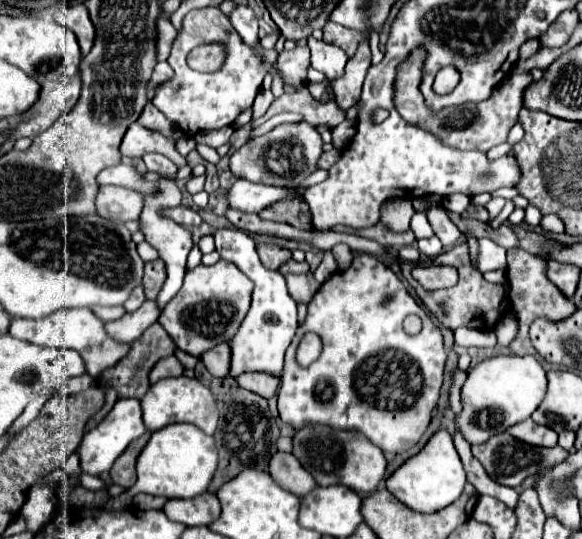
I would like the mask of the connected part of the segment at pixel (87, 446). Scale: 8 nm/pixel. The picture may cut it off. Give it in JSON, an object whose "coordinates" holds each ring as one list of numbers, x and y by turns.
{"coordinates":[[126,398,126,400,118,400,114,404,114,408,92,428,84,434,80,446,78,446,78,456,80,456,80,466,82,466,82,472,88,472,88,474,94,474,94,476,100,476,102,472,108,472,114,464,114,460,126,450,126,446,140,438,142,434,146,432,146,426,142,422,142,410,140,410,140,404,138,400,134,398]]}

